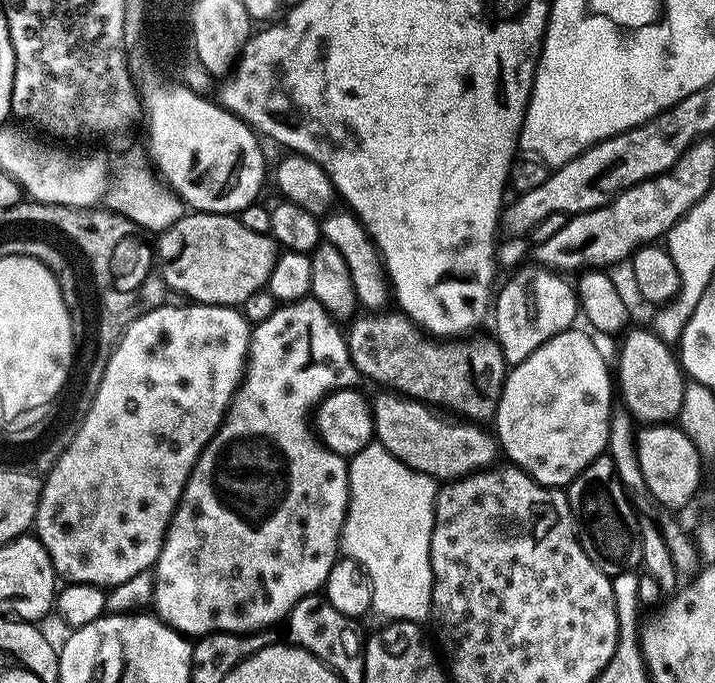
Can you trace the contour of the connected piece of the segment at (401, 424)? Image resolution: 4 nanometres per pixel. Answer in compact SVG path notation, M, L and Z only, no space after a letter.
M391 390L381 393L370 404L375 439L387 452L394 454L394 458L414 471L431 476L437 482L451 482L489 469L496 462L496 454L498 456L500 452L498 442L489 431L483 432L479 423L453 418L435 407Z

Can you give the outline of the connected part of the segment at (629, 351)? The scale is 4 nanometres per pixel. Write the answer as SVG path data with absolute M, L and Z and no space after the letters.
M636 328L633 332L625 331L623 333L624 341L620 344L620 357L617 358L616 364L614 360L614 384L618 389L618 396L622 399L623 407L637 421L643 422L645 425L667 424L675 421L682 410L682 398L684 397L684 389L686 387L686 373L680 366L679 359L674 355L667 343L656 335L655 331L644 328Z

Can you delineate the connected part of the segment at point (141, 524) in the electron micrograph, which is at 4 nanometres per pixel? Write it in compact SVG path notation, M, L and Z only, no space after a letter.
M182 303L184 304L164 304L161 308L149 307L148 312L142 313L139 324L129 325L124 329L119 343L110 354L105 373L102 374L101 384L92 397L87 423L81 424L81 428L72 434L68 441L68 449L60 455L58 462L43 477L34 521L34 535L50 554L57 577L65 581L73 584L97 584L98 587L108 590L113 584L126 582L126 578L134 578L134 574L142 574L155 565L164 545L164 535L168 533L172 516L180 505L192 468L198 462L204 447L212 441L212 436L223 423L227 410L232 405L233 397L245 377L250 325L244 319L243 311L222 305Z

